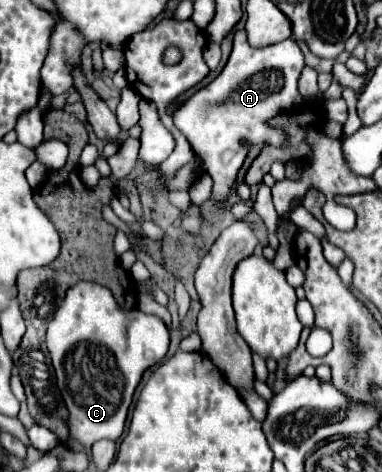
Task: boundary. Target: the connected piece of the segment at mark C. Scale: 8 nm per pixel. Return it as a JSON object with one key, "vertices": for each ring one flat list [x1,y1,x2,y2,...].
{"vertices":[[78,282,74,284,54,314,52,322,46,330,46,346,50,352,50,360,56,372,56,380,62,392,62,398,70,412,70,438,78,440,84,446,92,446,96,440,112,438,118,440,124,432,124,422,128,416,128,408,132,404,134,390,138,388,142,374,162,362,168,352,170,334,164,322,156,316,144,314,142,310,124,310,118,306,116,298,108,288,102,288,94,282]]}

